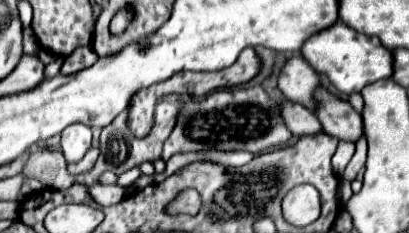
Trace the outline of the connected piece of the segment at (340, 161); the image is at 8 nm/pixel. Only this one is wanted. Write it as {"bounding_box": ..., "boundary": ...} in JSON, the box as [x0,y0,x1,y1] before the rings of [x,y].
{"bounding_box":[332,141,354,175],"boundary":[[[340,141],[334,157],[332,157],[332,167],[334,167],[334,173],[342,175],[344,173],[344,167],[348,165],[348,161],[352,159],[354,155],[354,143],[352,141]]]}

